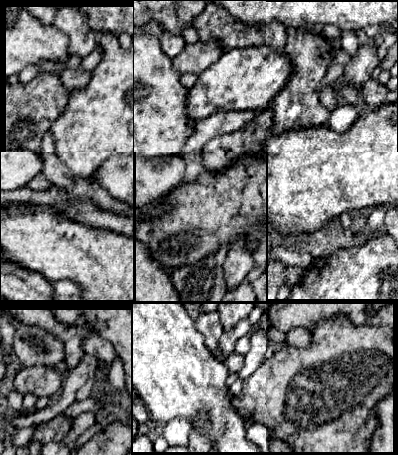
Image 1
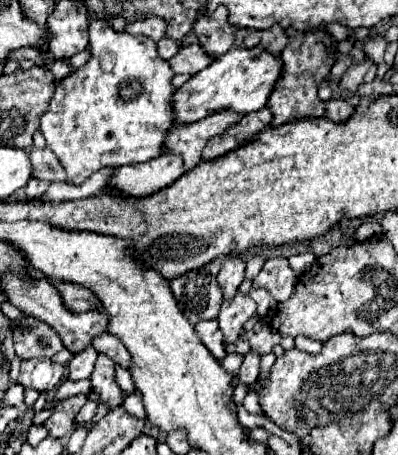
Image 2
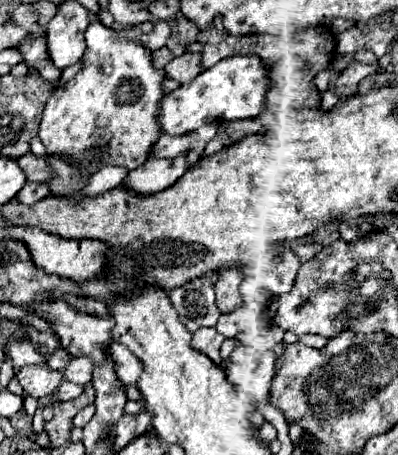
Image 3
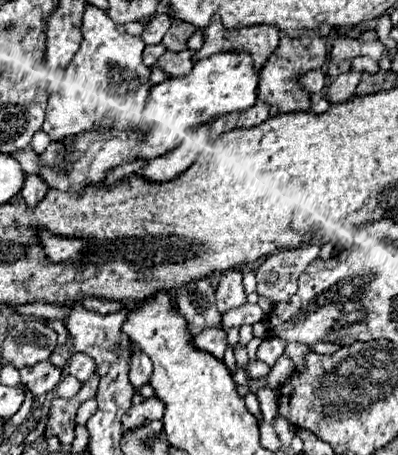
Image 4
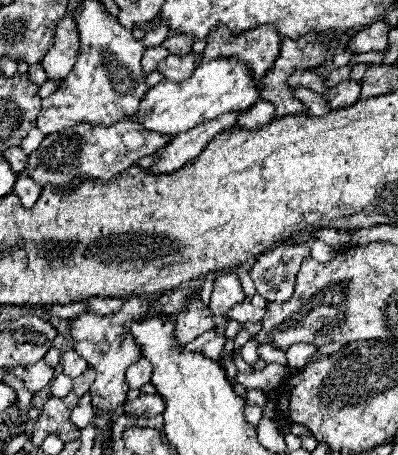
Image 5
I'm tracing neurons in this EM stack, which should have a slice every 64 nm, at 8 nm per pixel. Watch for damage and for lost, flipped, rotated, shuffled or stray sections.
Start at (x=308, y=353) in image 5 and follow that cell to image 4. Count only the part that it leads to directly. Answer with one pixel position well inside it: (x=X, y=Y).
(x=295, y=351)

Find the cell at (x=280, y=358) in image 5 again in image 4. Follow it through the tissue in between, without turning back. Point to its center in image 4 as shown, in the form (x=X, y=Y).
(x=272, y=350)

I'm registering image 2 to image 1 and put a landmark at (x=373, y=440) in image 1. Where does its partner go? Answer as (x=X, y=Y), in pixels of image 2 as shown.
(x=378, y=443)

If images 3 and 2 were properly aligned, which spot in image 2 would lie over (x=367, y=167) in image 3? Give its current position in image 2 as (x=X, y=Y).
(x=366, y=173)

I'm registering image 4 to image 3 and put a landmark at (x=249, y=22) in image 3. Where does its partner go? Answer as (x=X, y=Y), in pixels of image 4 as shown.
(x=246, y=14)

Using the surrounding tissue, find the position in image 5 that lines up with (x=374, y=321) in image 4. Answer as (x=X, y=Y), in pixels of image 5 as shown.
(x=370, y=319)

